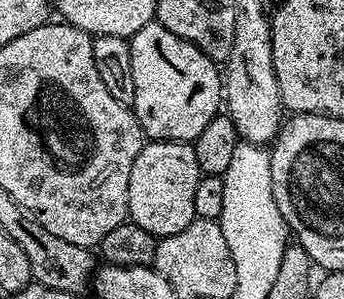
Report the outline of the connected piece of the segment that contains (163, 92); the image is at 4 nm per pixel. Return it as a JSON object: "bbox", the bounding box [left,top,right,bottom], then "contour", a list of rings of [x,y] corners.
{"bbox":[130,22,225,142],"contour":[[[152,22],[145,25],[141,30],[137,30],[135,36],[130,37],[131,45],[131,77],[133,78],[133,86],[135,87],[135,103],[133,111],[135,117],[138,118],[139,124],[143,128],[144,137],[156,140],[177,140],[180,142],[193,142],[197,138],[197,134],[201,134],[201,130],[205,130],[205,126],[209,126],[209,122],[213,117],[220,115],[221,112],[221,97],[225,92],[225,84],[221,79],[221,72],[217,69],[216,61],[208,58],[201,49],[193,46],[193,42],[189,42],[185,38],[177,38],[177,34],[173,34],[173,30],[165,30],[165,26],[161,26],[158,22]]]}

